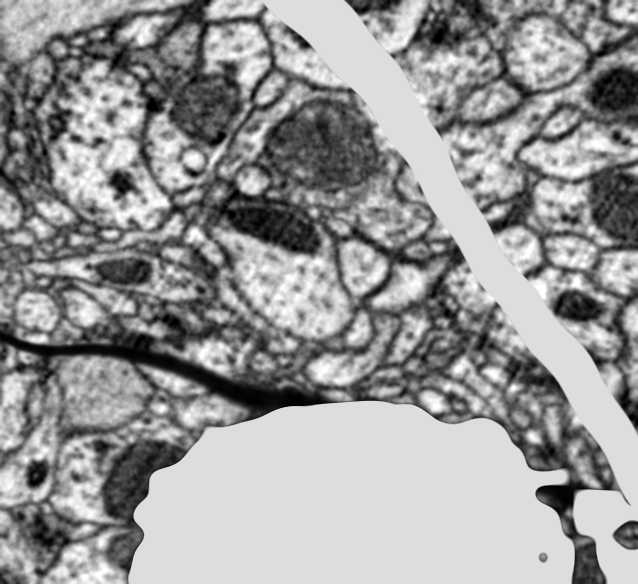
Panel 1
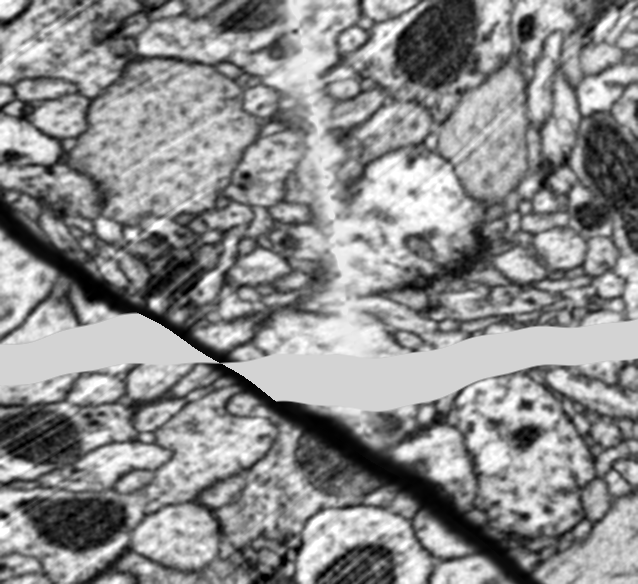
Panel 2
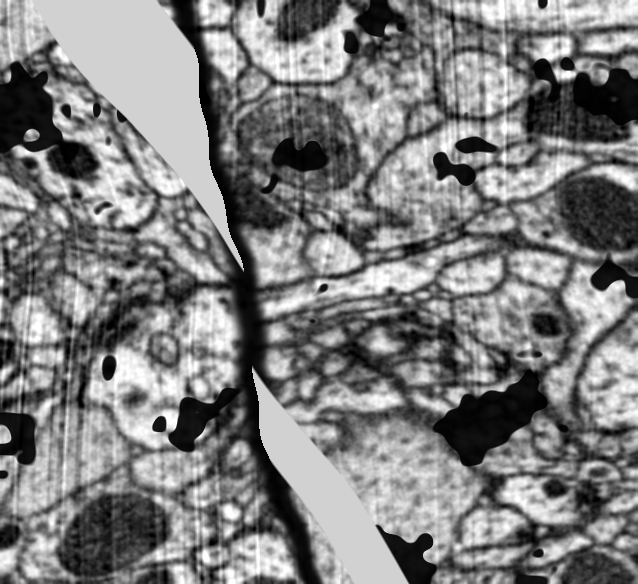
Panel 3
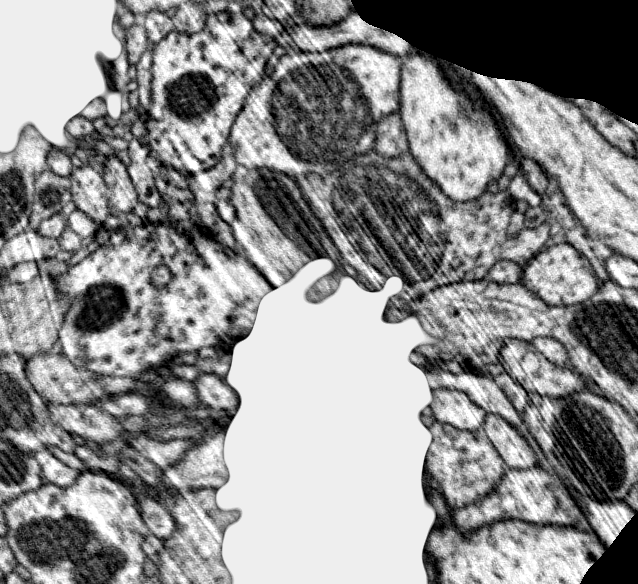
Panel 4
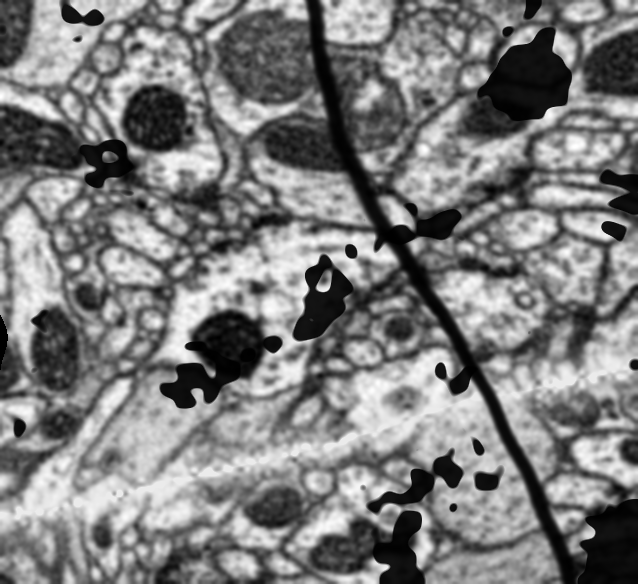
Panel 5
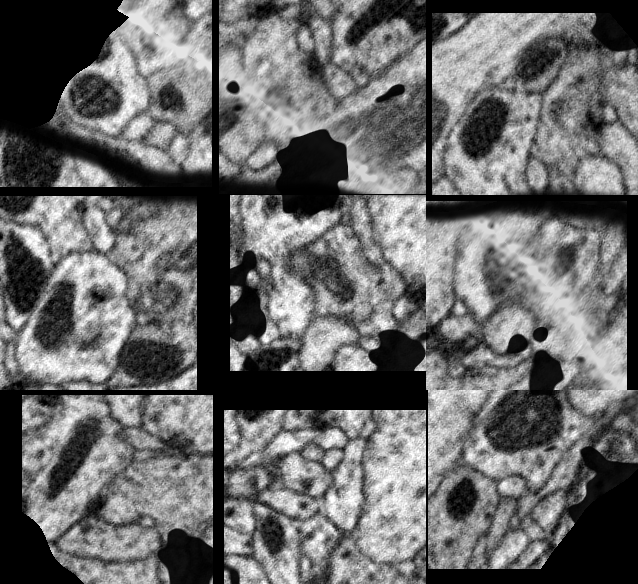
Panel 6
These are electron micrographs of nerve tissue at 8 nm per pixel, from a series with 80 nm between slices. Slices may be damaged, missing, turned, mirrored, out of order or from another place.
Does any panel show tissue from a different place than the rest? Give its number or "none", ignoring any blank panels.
6

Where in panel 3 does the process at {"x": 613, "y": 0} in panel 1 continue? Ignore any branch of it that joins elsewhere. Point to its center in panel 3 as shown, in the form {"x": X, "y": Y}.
{"x": 547, "y": 49}

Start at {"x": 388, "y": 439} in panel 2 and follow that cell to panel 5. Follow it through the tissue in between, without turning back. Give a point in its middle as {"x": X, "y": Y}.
{"x": 321, "y": 176}

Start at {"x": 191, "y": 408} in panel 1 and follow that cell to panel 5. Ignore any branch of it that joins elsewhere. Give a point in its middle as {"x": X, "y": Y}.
{"x": 251, "y": 421}

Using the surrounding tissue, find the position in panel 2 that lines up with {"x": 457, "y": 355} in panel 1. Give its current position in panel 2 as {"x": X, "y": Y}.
{"x": 145, "y": 292}

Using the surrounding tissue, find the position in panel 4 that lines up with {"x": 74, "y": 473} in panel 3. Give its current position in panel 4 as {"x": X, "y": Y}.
{"x": 8, "y": 331}

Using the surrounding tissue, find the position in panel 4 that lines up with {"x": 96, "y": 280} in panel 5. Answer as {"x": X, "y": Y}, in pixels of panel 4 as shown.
{"x": 64, "y": 191}

